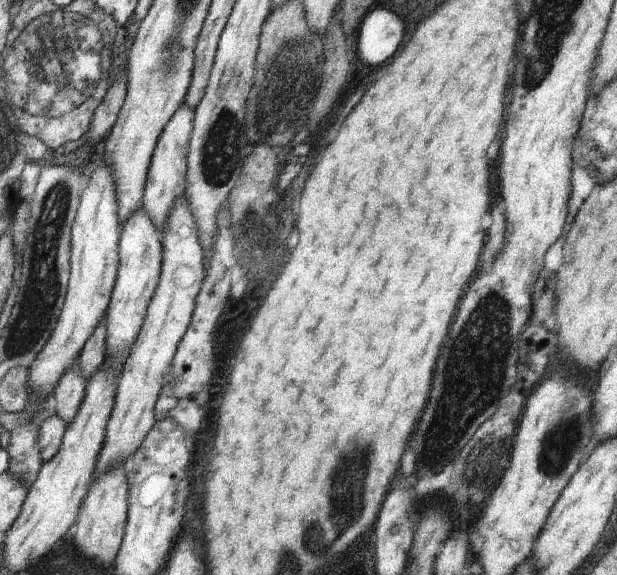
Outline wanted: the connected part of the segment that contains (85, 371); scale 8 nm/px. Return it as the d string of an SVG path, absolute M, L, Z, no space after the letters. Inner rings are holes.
M106 313L102 316L100 324L96 326L94 334L86 341L78 357L80 372L86 382L90 382L90 378L100 370L104 356L106 356Z

